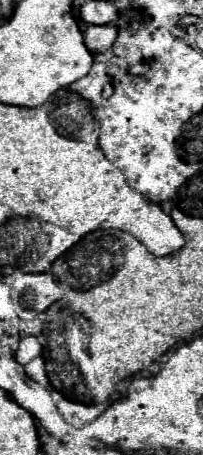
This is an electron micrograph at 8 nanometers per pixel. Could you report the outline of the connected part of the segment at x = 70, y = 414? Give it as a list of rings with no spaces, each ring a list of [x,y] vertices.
[[[54,395],[54,405],[58,407],[58,413],[68,423],[70,429],[82,429],[90,421],[98,419],[106,409],[106,405],[84,405],[84,403],[68,401],[60,395]]]

